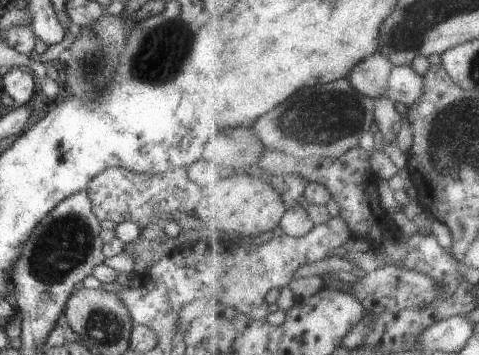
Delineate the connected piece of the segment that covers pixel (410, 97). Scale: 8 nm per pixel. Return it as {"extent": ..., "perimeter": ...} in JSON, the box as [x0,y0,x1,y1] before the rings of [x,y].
{"extent":[386,65,425,108],"perimeter":[[[413,65],[394,67],[390,89],[386,91],[387,98],[395,101],[401,108],[407,108],[416,105],[425,93],[425,76],[420,75]]]}

